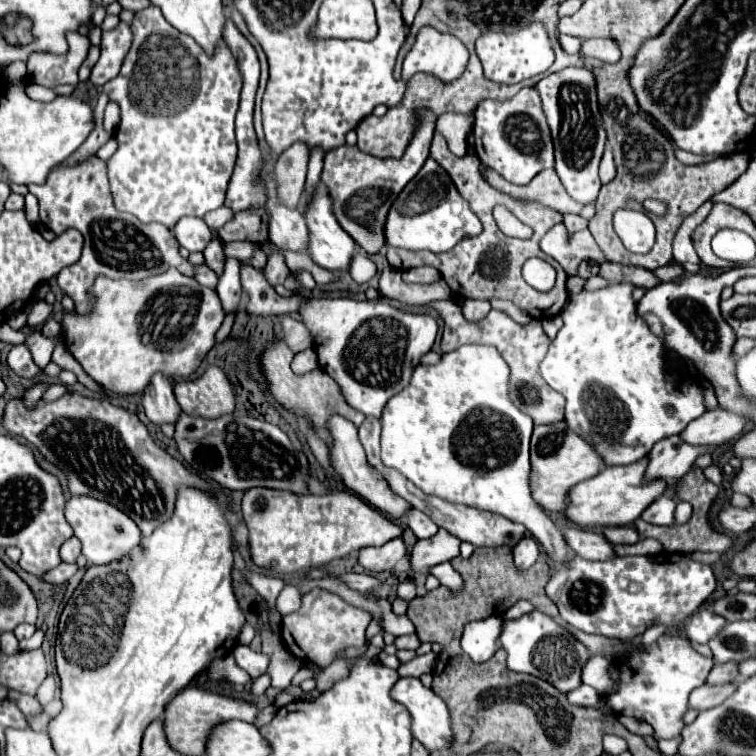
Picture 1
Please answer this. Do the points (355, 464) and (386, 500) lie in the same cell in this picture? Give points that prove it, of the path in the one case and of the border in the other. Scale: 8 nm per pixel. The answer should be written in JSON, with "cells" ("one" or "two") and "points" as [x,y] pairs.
{"cells":"one","points":[[365,476]]}

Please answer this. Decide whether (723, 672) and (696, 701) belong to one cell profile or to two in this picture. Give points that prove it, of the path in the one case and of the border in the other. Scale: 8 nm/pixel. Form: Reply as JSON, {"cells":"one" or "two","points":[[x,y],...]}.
{"cells":"two","points":[[707,683],[711,686],[720,686],[723,684],[737,682]]}

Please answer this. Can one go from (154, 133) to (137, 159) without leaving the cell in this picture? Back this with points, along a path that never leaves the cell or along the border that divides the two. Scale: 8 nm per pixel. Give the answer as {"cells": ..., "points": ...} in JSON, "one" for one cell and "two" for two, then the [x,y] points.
{"cells":"one","points":[[149,143]]}

